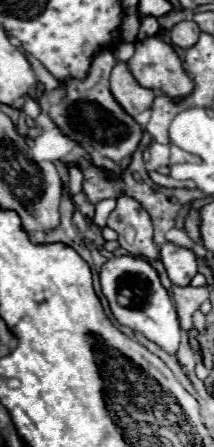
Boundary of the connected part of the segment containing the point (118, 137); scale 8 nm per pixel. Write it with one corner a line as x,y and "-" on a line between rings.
102,50
94,56
90,74
86,80
66,80
62,82
54,92
48,94
50,106
50,118
56,122
56,126
82,144
90,154
92,162
112,170
114,174
120,174
126,164
130,162
132,152
138,148
138,142
142,138
142,126
128,116
120,104
114,100
114,96
108,90
108,70
116,64
116,58
110,50

